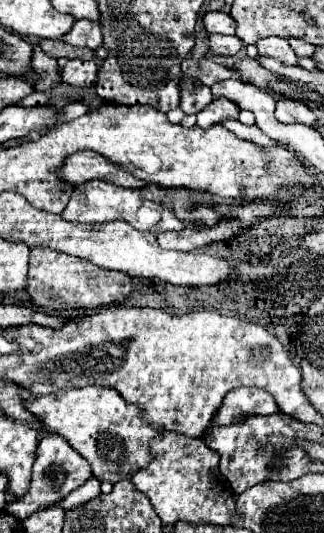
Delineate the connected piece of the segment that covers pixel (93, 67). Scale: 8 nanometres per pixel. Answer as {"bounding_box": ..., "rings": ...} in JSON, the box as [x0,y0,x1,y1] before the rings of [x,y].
{"bounding_box":[63,59,97,87],"rings":[[[71,59],[63,67],[63,83],[75,87],[93,87],[97,83],[97,63]]]}

